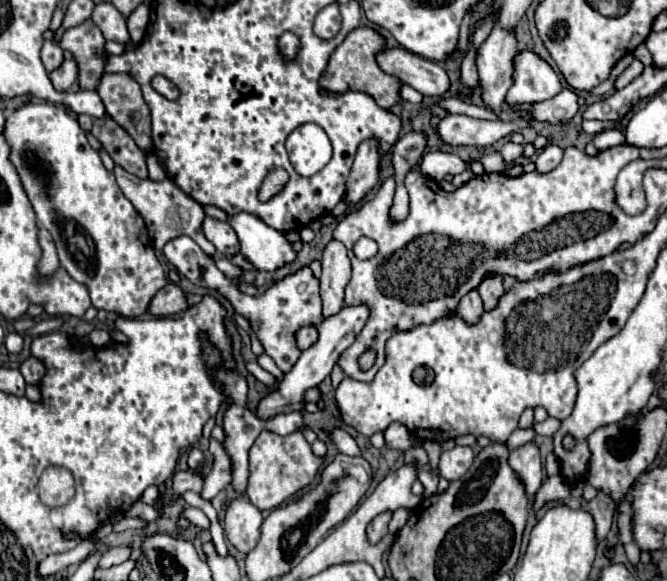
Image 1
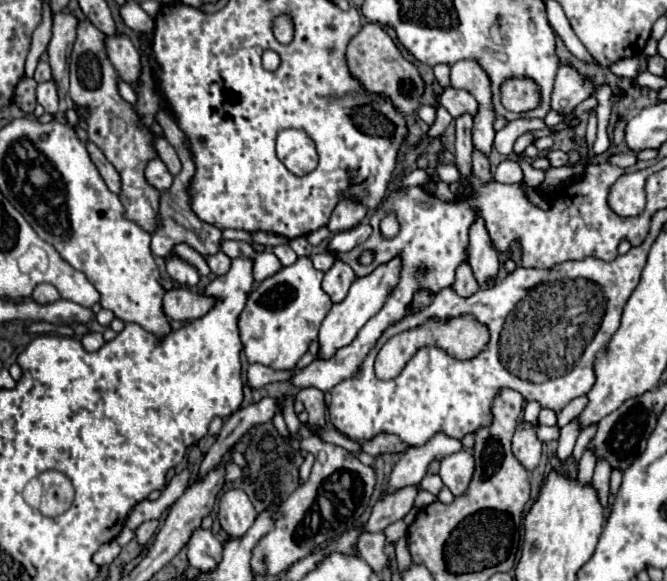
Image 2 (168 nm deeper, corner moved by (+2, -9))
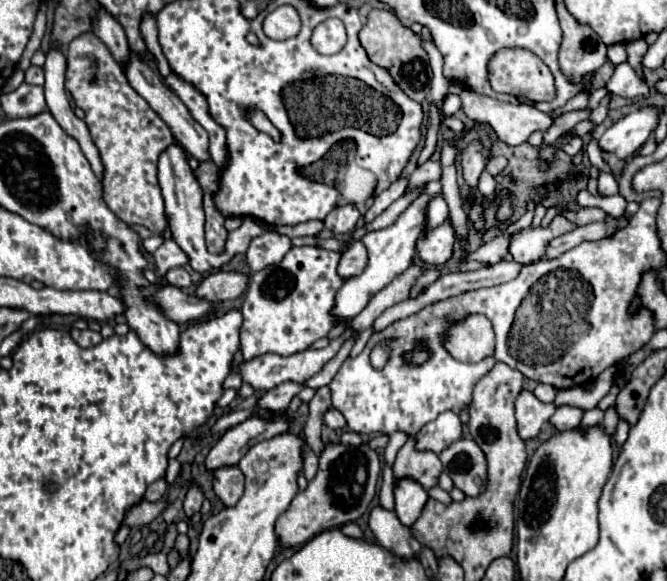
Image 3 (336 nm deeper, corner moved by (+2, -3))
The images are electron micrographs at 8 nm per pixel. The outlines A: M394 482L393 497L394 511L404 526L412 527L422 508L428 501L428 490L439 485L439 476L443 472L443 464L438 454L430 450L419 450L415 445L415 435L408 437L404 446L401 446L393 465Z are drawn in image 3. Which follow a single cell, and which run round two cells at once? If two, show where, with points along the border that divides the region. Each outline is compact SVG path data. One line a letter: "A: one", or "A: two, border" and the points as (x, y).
A: two, border (395, 479), (406, 475), (413, 477), (427, 491)

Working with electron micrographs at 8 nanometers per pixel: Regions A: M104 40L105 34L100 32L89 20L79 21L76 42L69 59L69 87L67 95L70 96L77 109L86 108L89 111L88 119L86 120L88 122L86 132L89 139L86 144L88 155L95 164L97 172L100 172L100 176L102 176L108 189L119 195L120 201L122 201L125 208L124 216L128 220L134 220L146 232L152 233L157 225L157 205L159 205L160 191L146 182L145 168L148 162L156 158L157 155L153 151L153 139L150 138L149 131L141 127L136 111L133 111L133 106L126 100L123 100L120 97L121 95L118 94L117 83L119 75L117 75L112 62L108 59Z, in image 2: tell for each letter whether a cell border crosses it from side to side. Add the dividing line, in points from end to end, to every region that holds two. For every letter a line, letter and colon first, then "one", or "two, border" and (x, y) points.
A: two, border (88, 141), (91, 141), (103, 153), (119, 175), (121, 181), (119, 194)

